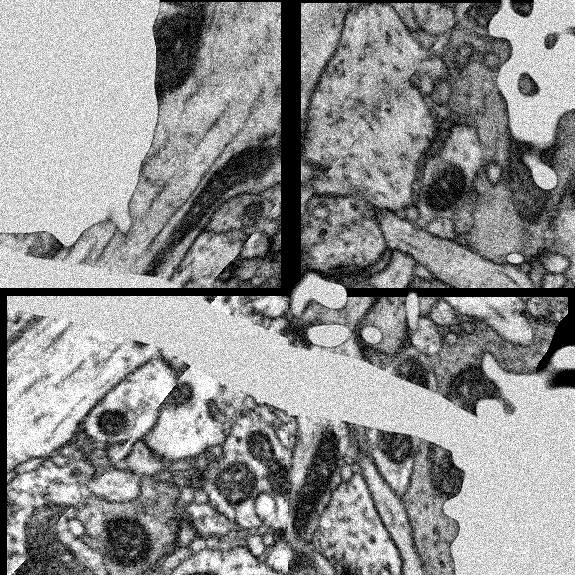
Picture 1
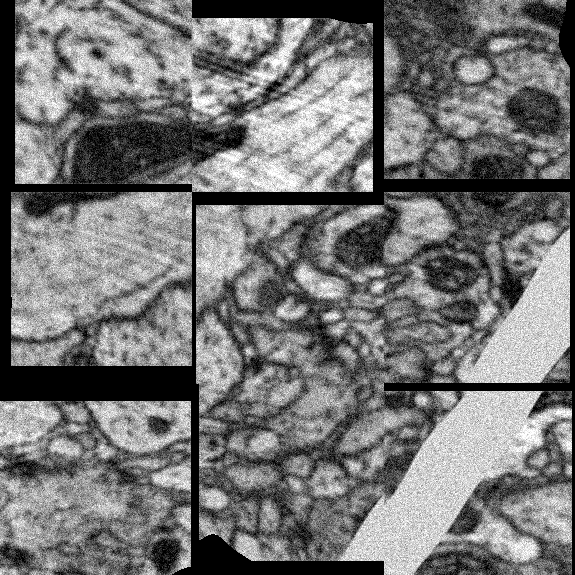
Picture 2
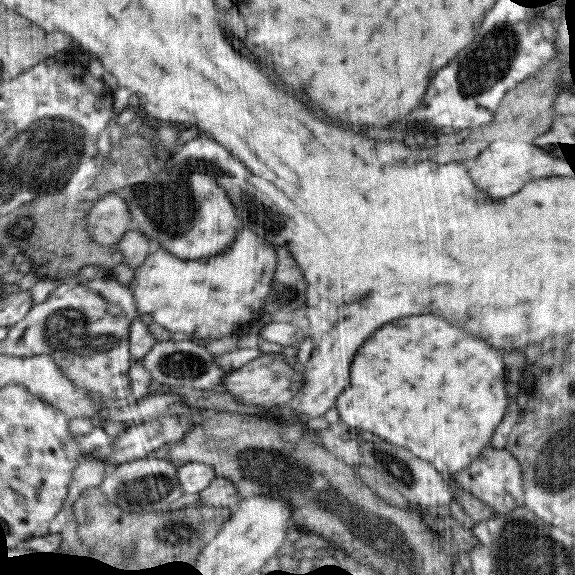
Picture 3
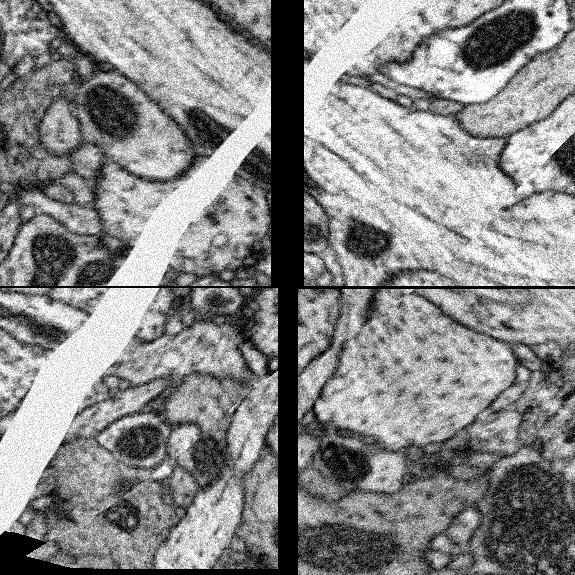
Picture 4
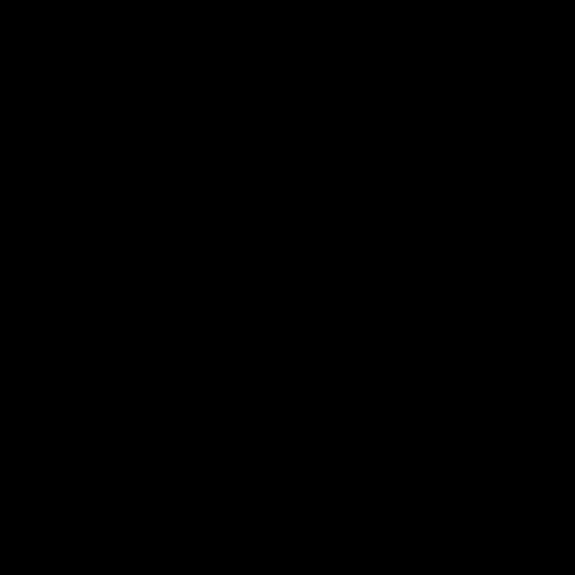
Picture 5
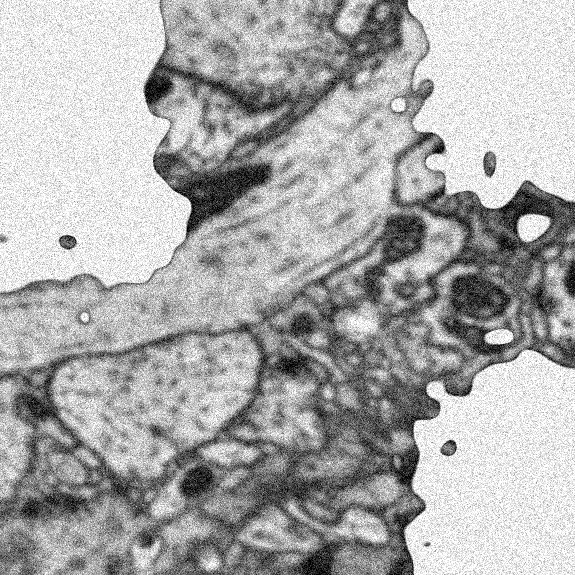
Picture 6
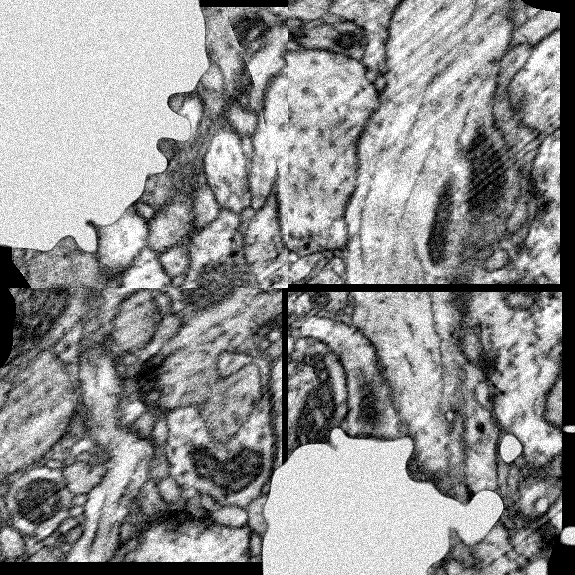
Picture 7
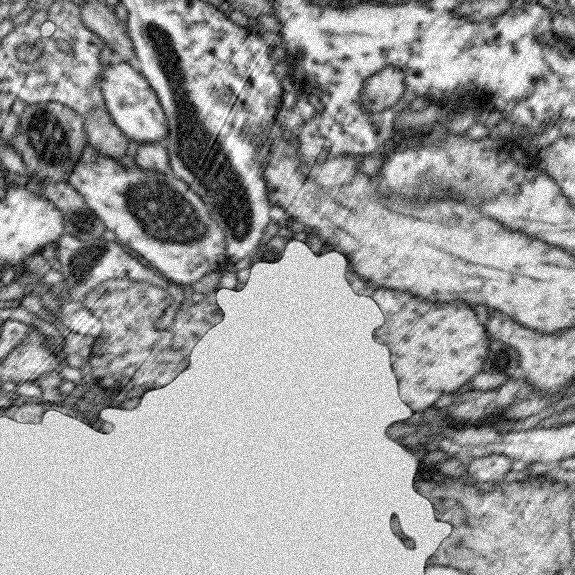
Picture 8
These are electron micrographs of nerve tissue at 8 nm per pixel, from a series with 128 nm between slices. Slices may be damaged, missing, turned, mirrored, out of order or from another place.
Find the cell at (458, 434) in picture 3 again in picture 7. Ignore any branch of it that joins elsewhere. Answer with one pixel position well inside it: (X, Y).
(294, 170)

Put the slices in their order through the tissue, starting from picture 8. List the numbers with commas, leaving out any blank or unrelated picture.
8, 7, 2, 6, 1, 4, 3

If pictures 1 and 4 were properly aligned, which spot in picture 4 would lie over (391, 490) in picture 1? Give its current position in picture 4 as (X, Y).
(92, 434)

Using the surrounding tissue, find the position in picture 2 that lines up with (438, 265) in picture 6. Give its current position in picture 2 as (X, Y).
(402, 250)

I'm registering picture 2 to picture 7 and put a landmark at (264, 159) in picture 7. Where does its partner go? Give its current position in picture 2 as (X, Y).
(170, 453)

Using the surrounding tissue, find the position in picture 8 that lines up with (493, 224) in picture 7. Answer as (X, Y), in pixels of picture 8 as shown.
(442, 145)

